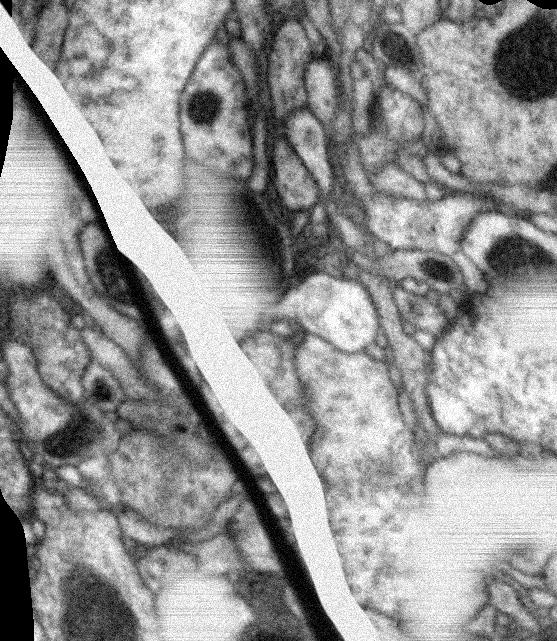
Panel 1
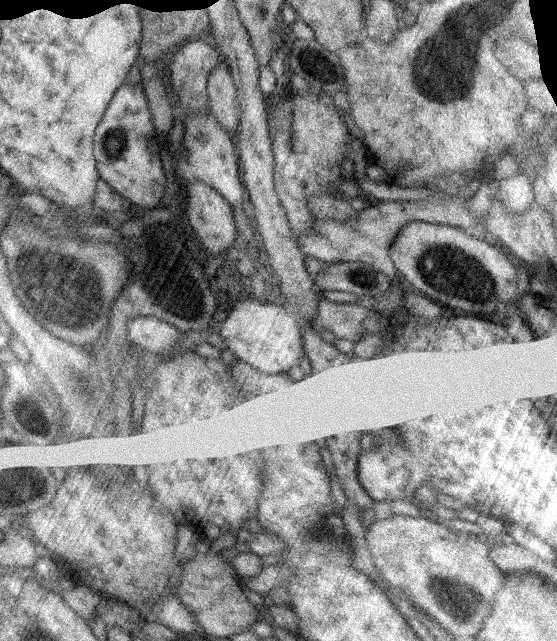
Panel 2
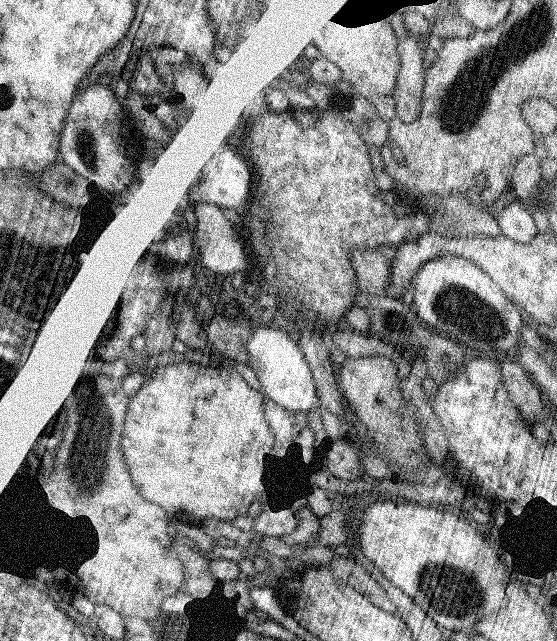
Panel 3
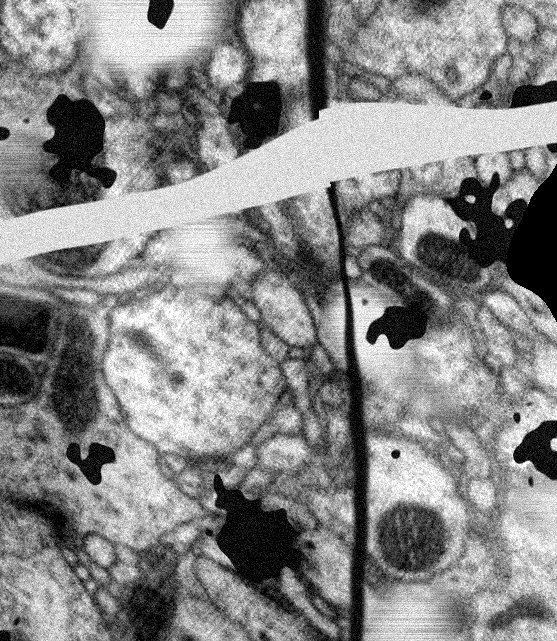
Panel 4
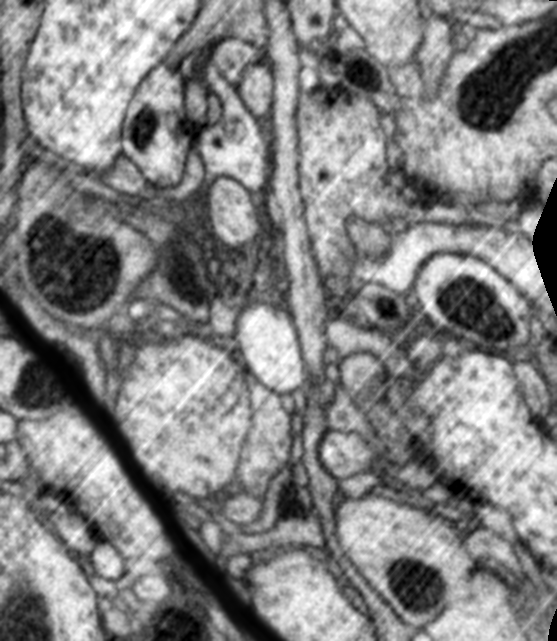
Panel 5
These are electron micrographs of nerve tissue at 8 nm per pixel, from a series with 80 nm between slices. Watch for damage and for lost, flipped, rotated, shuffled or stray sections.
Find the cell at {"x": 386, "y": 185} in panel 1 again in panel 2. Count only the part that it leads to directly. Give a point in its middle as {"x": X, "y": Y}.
{"x": 324, "y": 206}

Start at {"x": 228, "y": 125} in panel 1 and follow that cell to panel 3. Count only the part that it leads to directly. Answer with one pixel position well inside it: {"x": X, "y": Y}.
{"x": 98, "y": 145}

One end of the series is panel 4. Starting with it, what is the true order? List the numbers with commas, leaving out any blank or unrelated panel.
4, 3, 5, 2, 1

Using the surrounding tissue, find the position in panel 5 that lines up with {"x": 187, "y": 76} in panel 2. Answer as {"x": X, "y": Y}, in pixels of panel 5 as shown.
{"x": 229, "y": 70}

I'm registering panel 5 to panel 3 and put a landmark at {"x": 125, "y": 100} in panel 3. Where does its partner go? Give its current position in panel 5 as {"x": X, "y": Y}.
{"x": 185, "y": 92}

